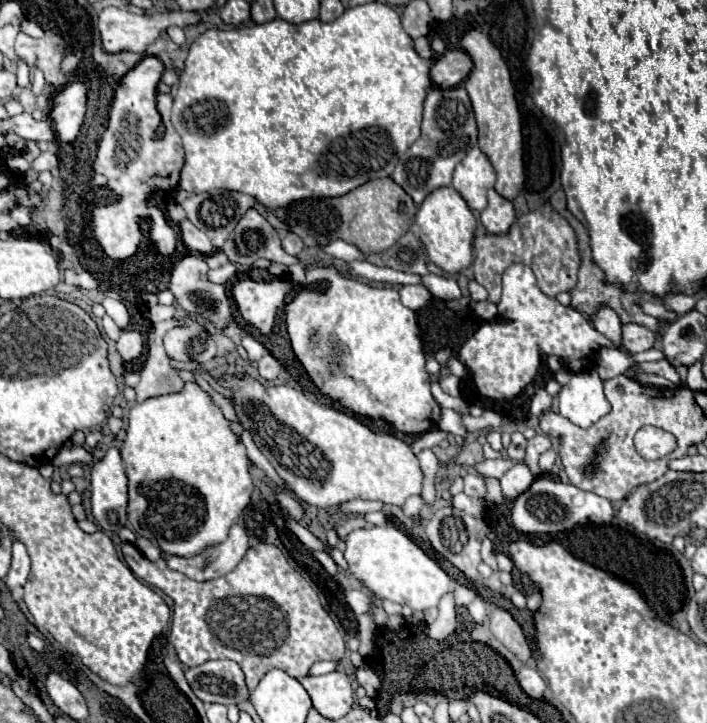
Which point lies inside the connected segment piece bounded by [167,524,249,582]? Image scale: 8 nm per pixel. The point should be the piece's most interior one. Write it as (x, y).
(221, 559)

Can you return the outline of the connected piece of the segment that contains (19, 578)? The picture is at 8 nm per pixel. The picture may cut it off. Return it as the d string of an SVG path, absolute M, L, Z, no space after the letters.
M13 540L13 562L11 562L11 570L9 570L7 578L5 578L5 584L7 584L9 590L19 588L19 586L23 586L27 582L29 566L31 566L31 560L27 558L25 546L19 540Z

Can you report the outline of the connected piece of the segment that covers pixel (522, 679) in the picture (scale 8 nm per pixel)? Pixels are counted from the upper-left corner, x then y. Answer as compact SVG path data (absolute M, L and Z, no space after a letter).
M523 666L521 672L519 672L519 676L517 676L517 680L519 680L519 684L521 684L521 688L523 688L523 692L527 696L531 696L531 698L543 698L543 692L545 692L547 684L545 684L545 680L541 678L541 674L535 668Z

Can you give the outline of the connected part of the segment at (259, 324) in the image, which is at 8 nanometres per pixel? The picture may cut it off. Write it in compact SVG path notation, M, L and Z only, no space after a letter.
M243 278L233 286L233 296L245 321L261 334L269 334L275 312L279 312L281 302L293 290L295 286L287 280L273 278L269 282L255 282L251 278Z

